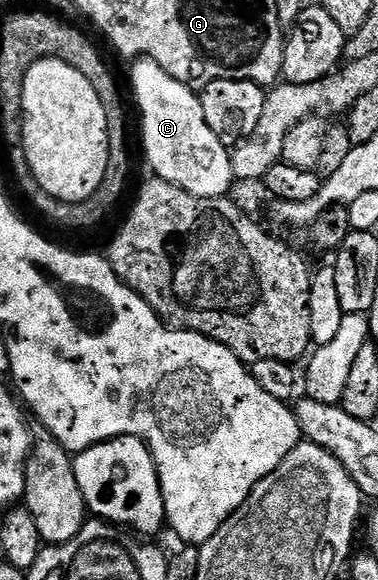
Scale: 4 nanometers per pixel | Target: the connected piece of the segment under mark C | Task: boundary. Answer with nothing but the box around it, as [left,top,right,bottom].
[131,58,235,198]

